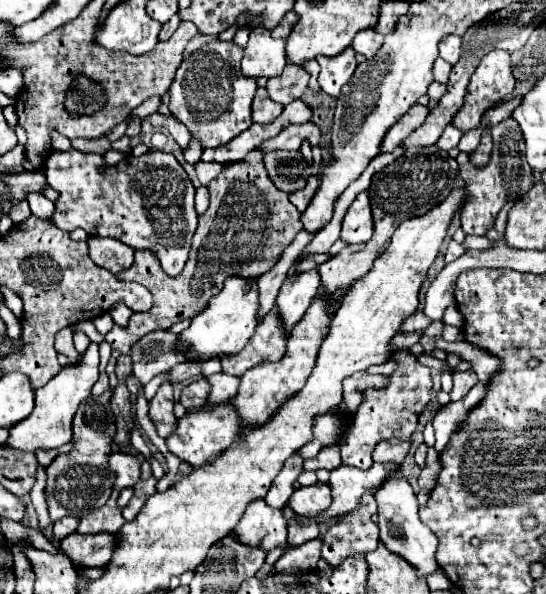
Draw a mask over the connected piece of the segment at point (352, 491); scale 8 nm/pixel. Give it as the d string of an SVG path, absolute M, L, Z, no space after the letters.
M374 463L368 471L360 471L356 467L340 465L338 469L334 469L330 473L332 505L314 519L318 523L322 523L328 519L346 515L348 511L352 511L358 505L362 493L366 489L376 491L376 487L380 487L380 483L388 477L390 469L394 469L394 467L396 467L396 463Z

